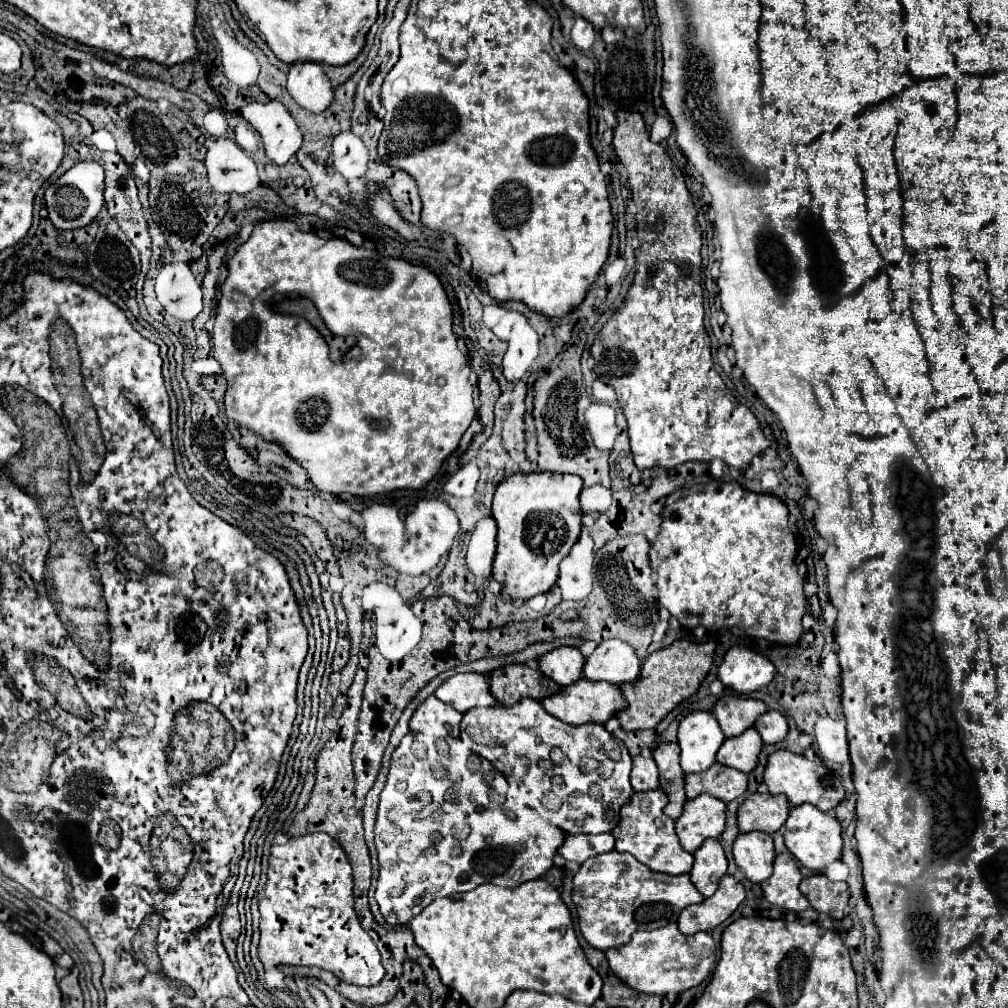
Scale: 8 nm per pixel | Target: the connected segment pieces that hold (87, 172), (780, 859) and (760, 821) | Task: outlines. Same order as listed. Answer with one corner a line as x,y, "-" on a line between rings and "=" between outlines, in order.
95,161
75,163
69,171
65,171
55,183
51,183
45,191
45,207
49,211
51,223
61,229
79,229
89,225
103,207
103,167
=
783,853
775,857
773,863
773,875
761,885
765,899
777,907
791,909
791,911
805,911
807,899
799,891
803,875
799,873
799,867
791,853
=
753,793
747,797
737,813
737,825
739,831
765,831
765,833
775,833
783,827
789,815
789,801
785,795
761,795

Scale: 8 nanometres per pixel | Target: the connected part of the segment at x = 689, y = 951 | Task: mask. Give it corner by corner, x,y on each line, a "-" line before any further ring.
669,923
661,929
633,933
627,945
607,949
605,957
611,971
625,985
637,989
639,993
683,993
691,987
697,987
711,975
711,969
715,965
715,943
711,933
695,933
693,937
685,937
677,929
677,923

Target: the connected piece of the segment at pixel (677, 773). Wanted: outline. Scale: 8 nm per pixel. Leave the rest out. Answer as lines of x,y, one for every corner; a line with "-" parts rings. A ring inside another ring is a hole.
661,743
653,751
653,757
659,767
661,789
669,797
669,805
665,807
665,813
671,819
679,819
683,813
683,803
685,803
685,791
683,791
685,773
679,765
679,745
677,743

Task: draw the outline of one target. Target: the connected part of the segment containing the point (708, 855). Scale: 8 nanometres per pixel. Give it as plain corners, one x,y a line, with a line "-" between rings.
707,839
693,855
695,855
695,863
689,873
691,881
705,897
709,897
717,891
717,883
727,871
725,851
719,839

